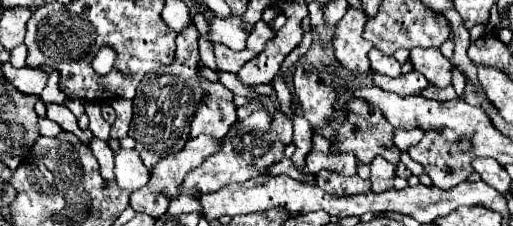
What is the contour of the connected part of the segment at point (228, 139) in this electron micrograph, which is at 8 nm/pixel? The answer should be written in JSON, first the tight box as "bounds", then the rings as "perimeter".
{"bounds":[180,111,284,197],"perimeter":[[[258,111],[246,117],[244,121],[236,121],[230,131],[224,137],[222,149],[214,155],[210,155],[198,169],[190,171],[180,185],[180,193],[188,193],[194,197],[200,197],[204,193],[214,193],[230,183],[244,183],[252,177],[264,175],[274,161],[280,161],[284,157],[284,143],[278,141],[278,135],[274,133],[270,125],[270,113]]]}

